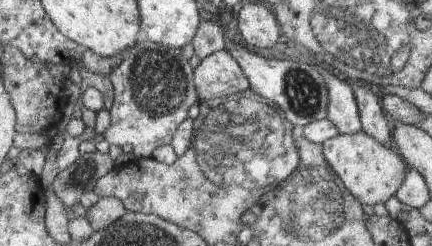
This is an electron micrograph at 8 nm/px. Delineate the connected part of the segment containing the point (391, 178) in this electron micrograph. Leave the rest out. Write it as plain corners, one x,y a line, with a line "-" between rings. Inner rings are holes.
363,130
331,138
323,144
323,152
325,159
328,159
333,170
344,181
345,187
364,205
385,205
392,197
397,196
407,179
407,164
396,153
396,149
392,149
389,144
379,143

